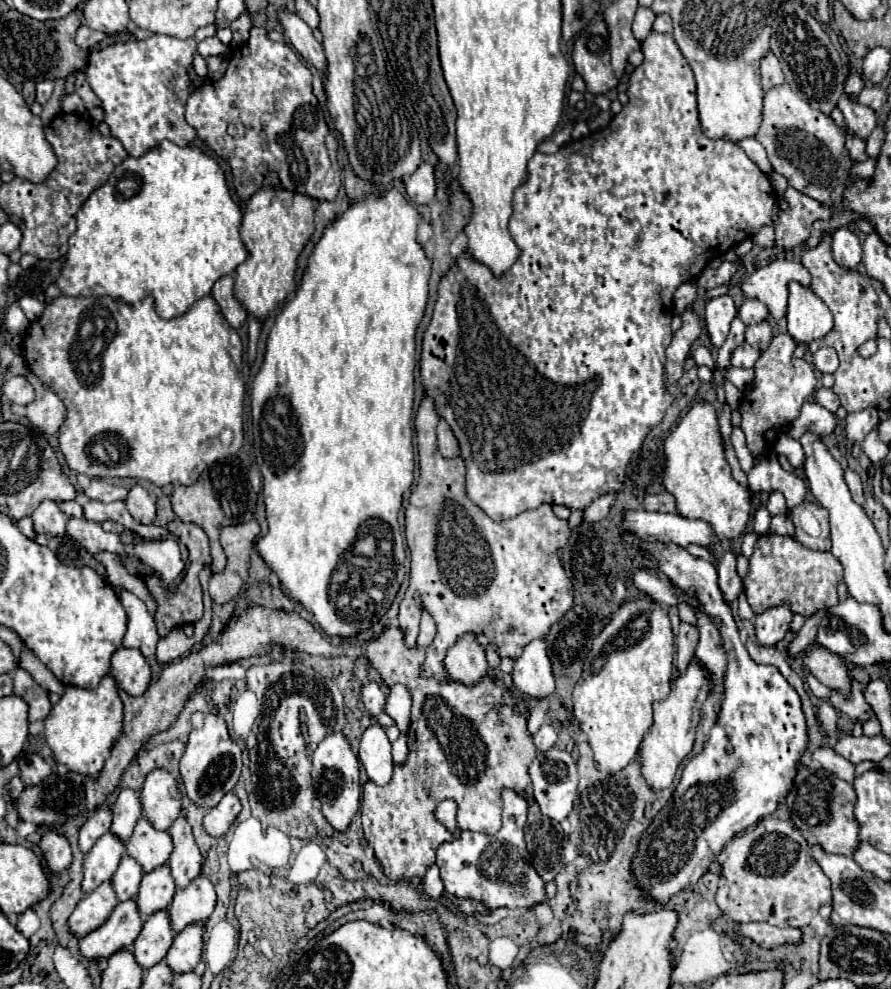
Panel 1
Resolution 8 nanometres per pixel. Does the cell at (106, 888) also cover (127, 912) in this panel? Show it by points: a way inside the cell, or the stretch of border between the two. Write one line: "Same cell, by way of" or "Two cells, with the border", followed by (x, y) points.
Two cells, with the border (79, 939), (84, 938), (90, 932), (105, 924), (119, 903)

